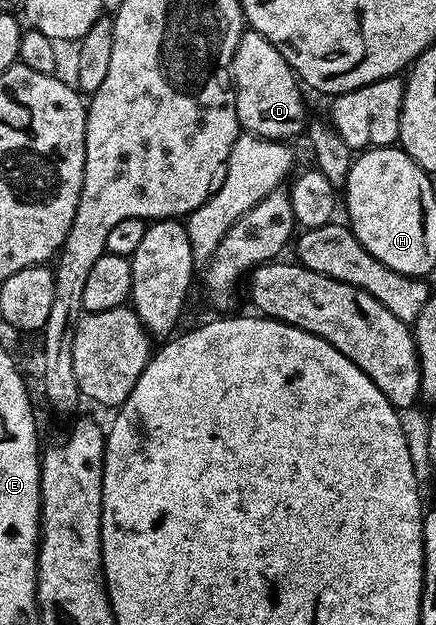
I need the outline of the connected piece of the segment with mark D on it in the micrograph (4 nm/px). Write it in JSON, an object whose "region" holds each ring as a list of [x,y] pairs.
{"region":[[[245,29],[232,57],[231,76],[236,88],[238,120],[247,133],[272,138],[276,142],[293,140],[305,133],[310,118],[304,107],[305,91],[282,52],[278,52],[278,48],[274,48],[274,44],[270,44],[270,40],[263,38],[257,30]]]}

